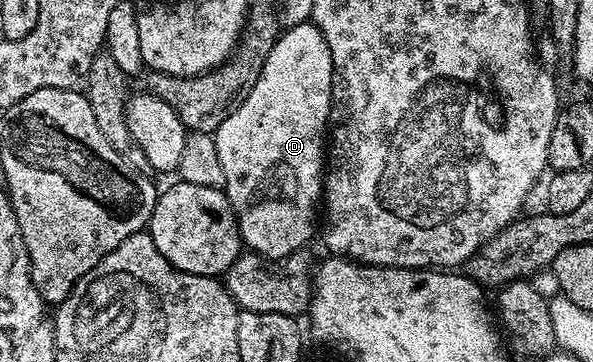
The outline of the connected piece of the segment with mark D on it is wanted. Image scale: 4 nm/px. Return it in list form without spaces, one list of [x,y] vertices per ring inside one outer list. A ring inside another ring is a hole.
[[[313,22],[298,23],[295,27],[286,27],[279,34],[278,39],[272,45],[272,53],[268,53],[268,61],[264,61],[264,69],[260,69],[260,78],[256,85],[252,85],[252,93],[248,93],[244,105],[236,109],[213,132],[216,141],[216,153],[220,153],[220,166],[224,169],[225,193],[234,210],[234,216],[238,218],[238,232],[242,235],[242,242],[253,254],[261,255],[264,259],[275,261],[288,257],[292,253],[303,250],[310,238],[315,238],[314,218],[319,218],[320,204],[324,199],[324,168],[328,158],[328,124],[330,121],[330,102],[332,101],[332,53],[328,53],[328,41],[324,41],[324,33],[315,27]]]

